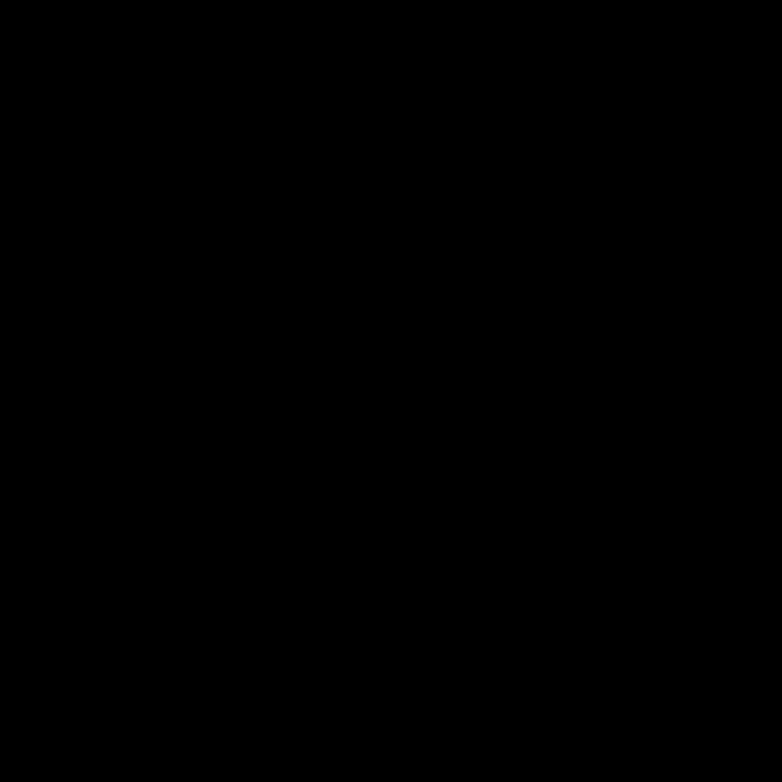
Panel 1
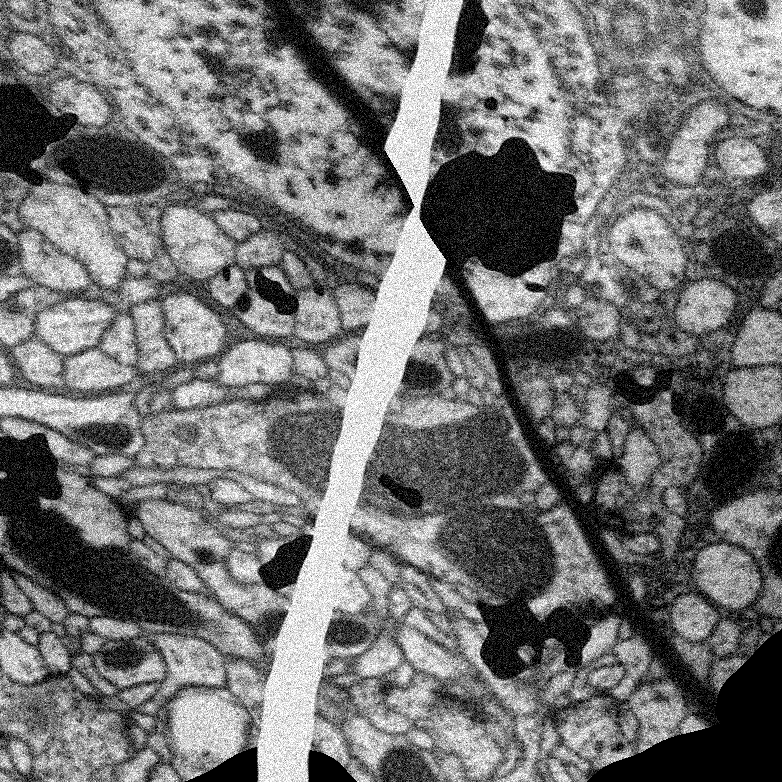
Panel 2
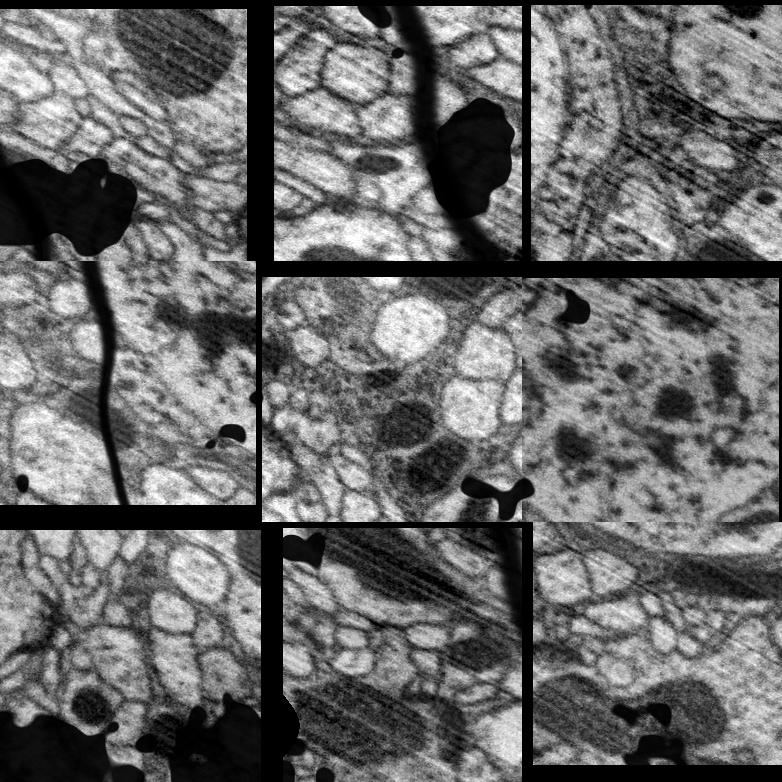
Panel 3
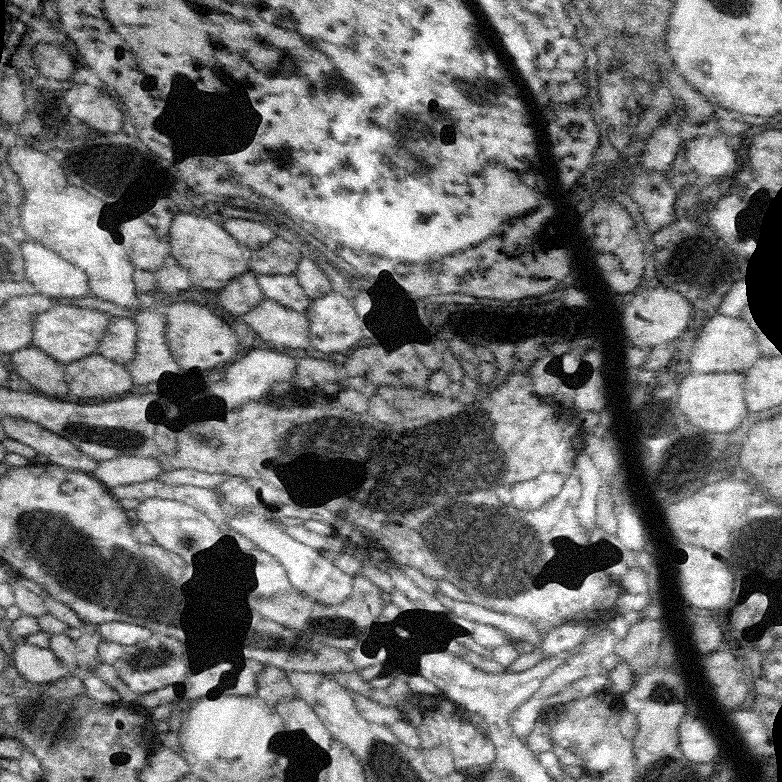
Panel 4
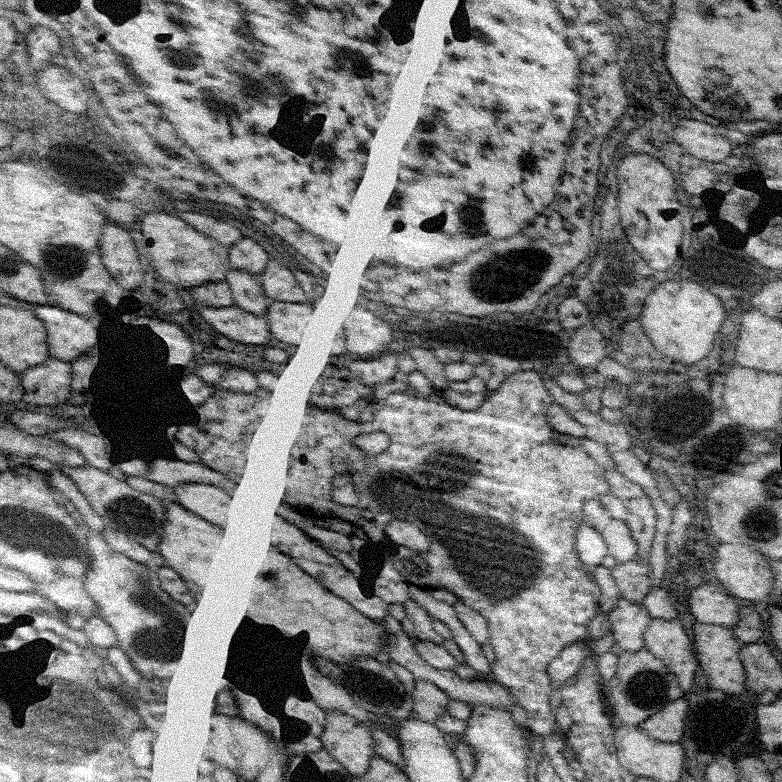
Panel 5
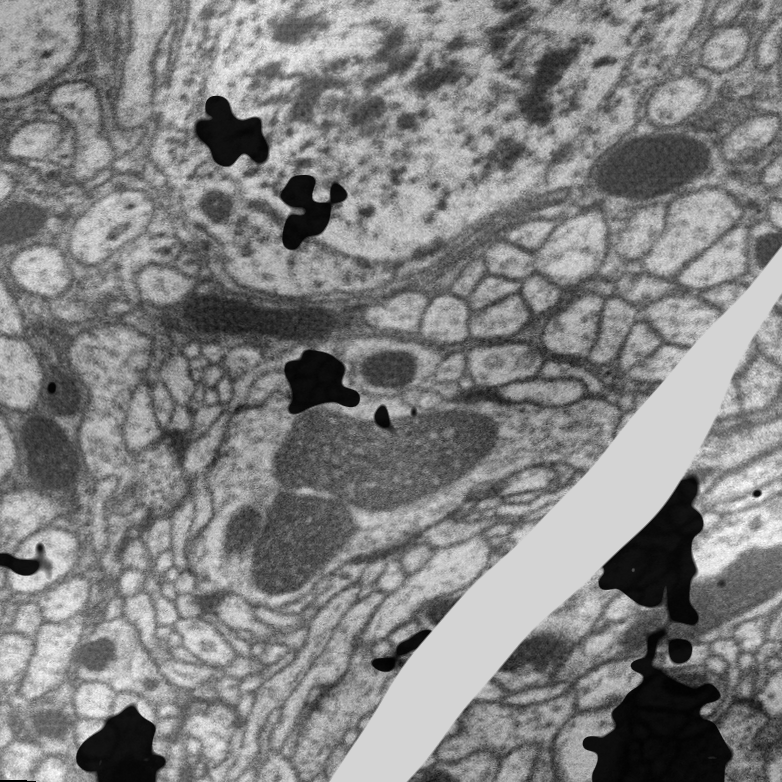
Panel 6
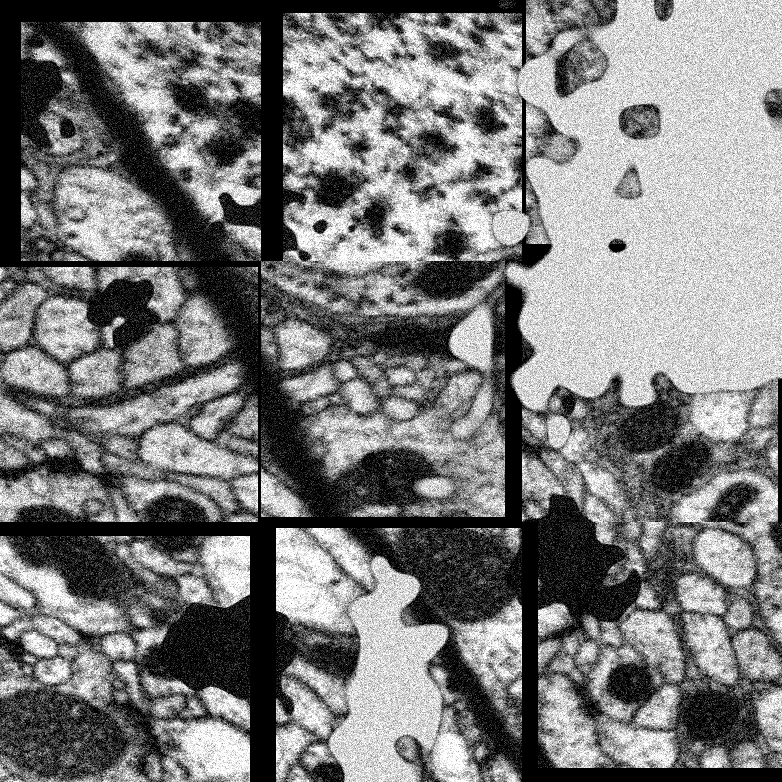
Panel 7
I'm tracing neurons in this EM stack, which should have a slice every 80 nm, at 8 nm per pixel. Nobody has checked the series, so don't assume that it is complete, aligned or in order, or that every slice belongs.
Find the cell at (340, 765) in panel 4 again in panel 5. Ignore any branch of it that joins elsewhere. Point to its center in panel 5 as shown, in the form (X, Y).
(350, 742)

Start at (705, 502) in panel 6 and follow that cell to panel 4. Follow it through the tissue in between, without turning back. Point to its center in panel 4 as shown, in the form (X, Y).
(63, 453)

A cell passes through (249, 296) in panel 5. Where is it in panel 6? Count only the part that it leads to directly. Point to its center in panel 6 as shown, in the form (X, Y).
(490, 289)

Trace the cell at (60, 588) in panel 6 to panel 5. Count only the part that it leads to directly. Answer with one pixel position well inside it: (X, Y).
(711, 605)

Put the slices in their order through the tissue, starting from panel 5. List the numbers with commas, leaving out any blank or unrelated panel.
5, 7, 3, 4, 2, 6

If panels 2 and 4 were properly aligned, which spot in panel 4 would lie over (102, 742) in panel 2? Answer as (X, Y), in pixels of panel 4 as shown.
(114, 746)

